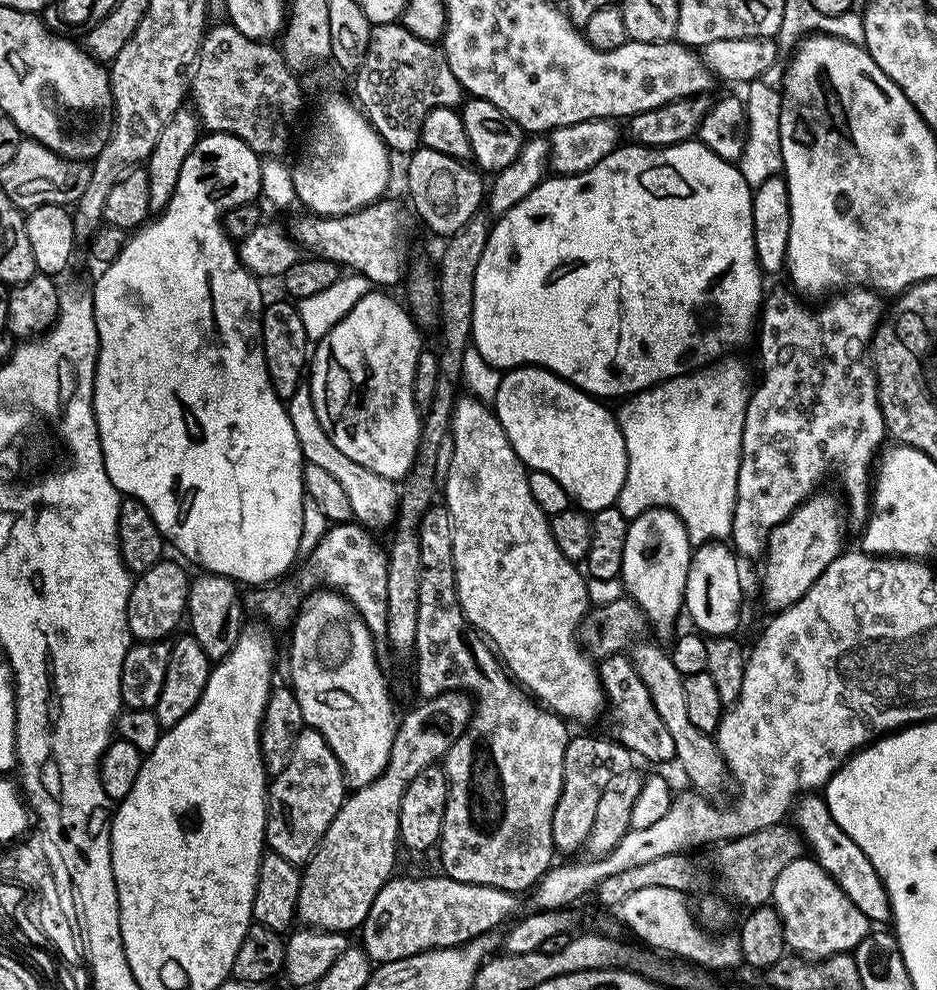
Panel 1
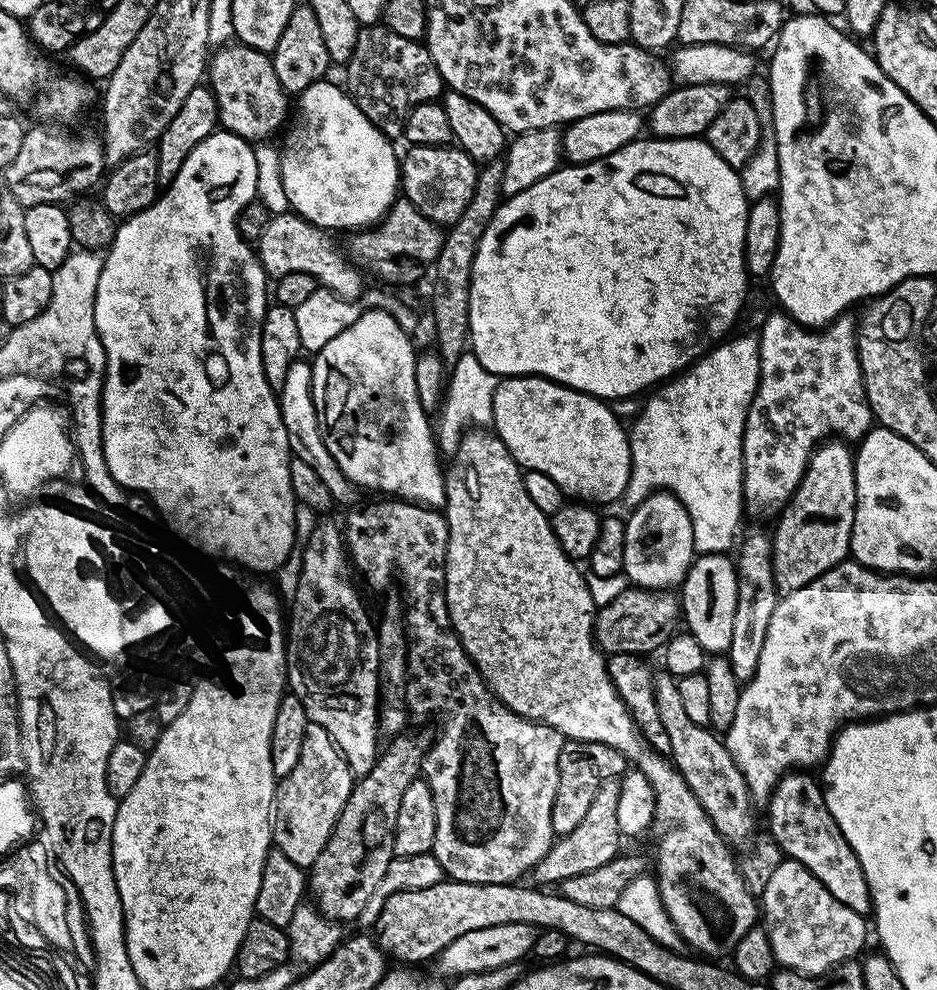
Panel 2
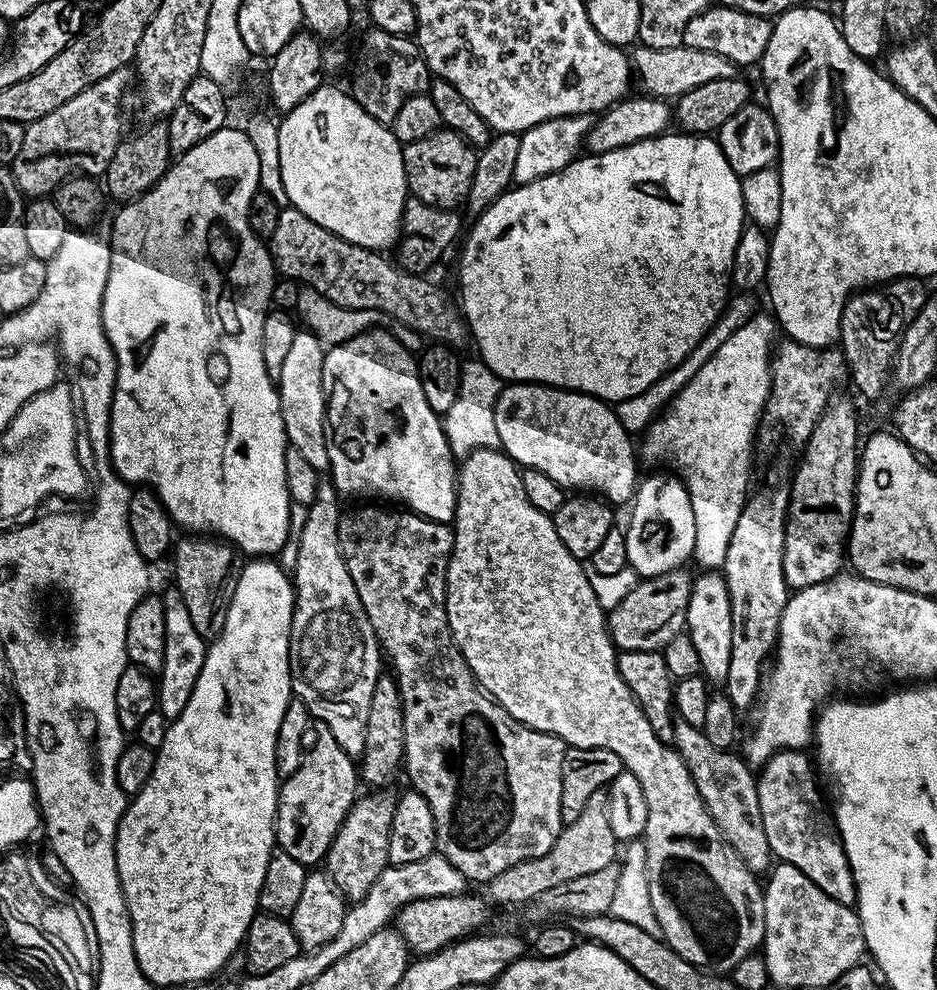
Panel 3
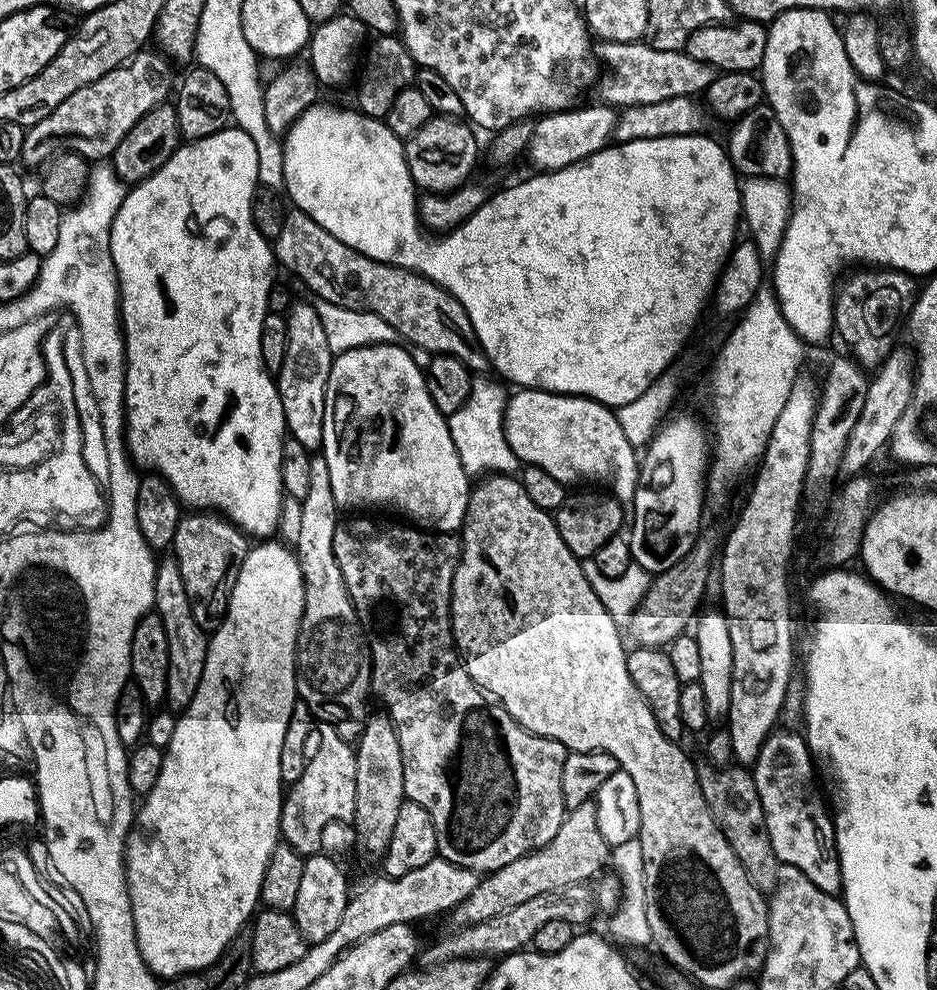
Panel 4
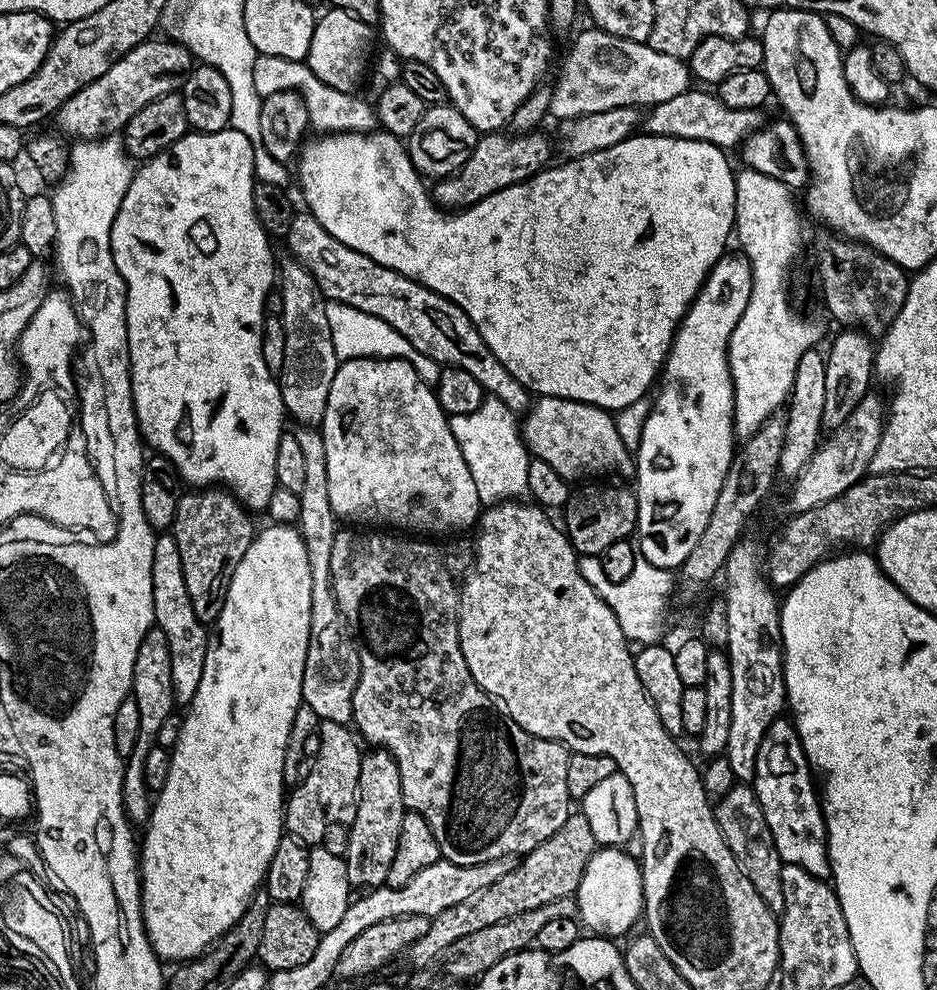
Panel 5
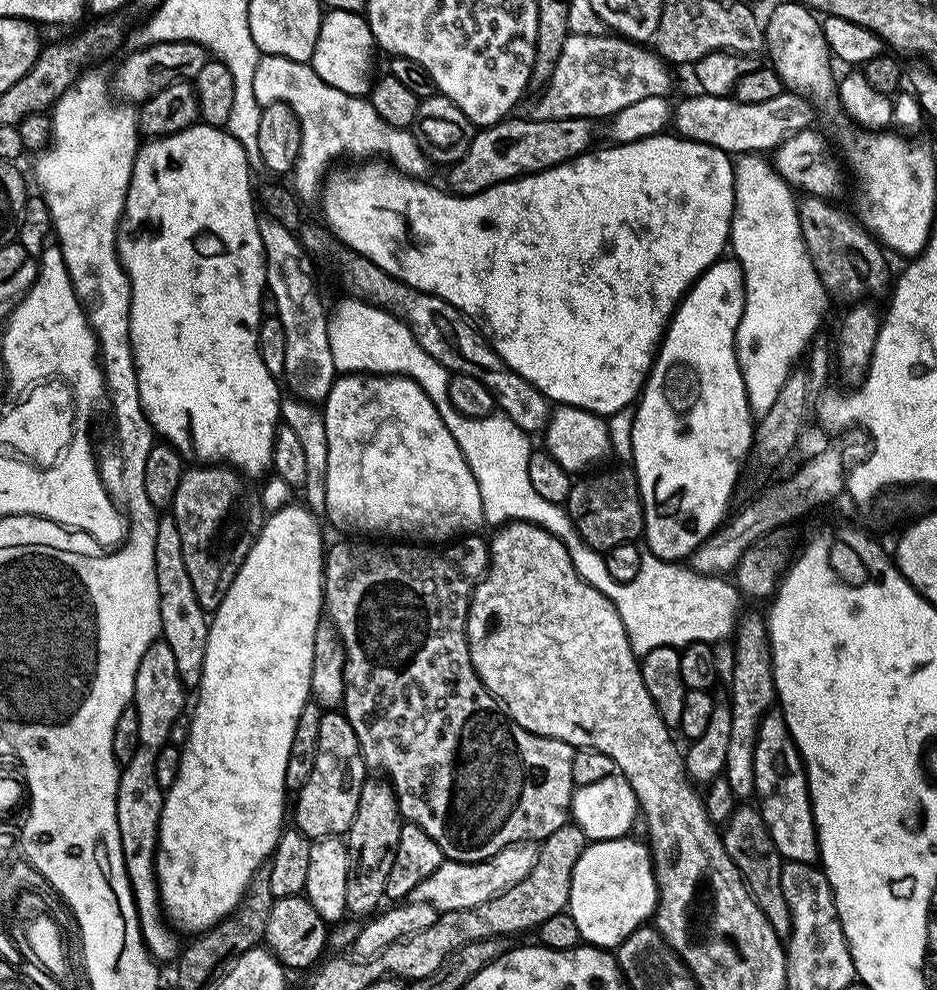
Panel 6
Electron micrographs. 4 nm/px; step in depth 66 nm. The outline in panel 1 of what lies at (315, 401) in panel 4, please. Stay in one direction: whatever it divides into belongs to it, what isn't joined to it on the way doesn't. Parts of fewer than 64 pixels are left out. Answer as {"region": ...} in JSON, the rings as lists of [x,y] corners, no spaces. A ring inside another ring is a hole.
{"region":[[[301,386],[296,389],[296,393],[286,401],[290,426],[294,426],[294,434],[298,434],[298,446],[302,450],[305,461],[314,466],[322,466],[326,474],[338,478],[342,485],[342,490],[346,490],[346,498],[350,498],[350,510],[353,517],[363,527],[369,530],[384,528],[393,523],[396,519],[398,505],[400,502],[400,492],[393,481],[382,478],[382,474],[374,474],[374,470],[366,470],[358,466],[358,462],[350,462],[334,442],[322,430],[318,422],[318,414],[314,410],[312,401],[312,389],[308,386]]]}

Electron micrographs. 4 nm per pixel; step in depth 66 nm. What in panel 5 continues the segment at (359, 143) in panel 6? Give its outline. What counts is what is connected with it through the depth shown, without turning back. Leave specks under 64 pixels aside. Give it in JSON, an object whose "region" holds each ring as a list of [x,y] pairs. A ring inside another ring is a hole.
{"region":[[[257,55],[254,62],[254,90],[263,98],[279,92],[296,92],[306,102],[308,123],[317,133],[333,132],[371,132],[377,127],[378,121],[371,103],[352,92],[336,90],[316,78],[304,60],[291,60],[277,56]]]}

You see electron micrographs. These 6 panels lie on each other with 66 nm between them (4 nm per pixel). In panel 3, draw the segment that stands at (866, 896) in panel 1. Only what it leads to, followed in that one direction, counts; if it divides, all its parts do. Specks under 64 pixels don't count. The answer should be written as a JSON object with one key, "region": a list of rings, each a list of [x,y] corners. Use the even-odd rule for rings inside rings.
{"region":[[[781,750],[759,769],[756,782],[758,806],[762,806],[766,842],[770,842],[770,850],[777,861],[802,870],[802,874],[806,874],[818,890],[830,894],[834,902],[852,906],[856,902],[854,874],[844,853],[840,833],[836,831],[833,813],[824,809],[813,761],[808,761],[804,755],[800,750]]]}

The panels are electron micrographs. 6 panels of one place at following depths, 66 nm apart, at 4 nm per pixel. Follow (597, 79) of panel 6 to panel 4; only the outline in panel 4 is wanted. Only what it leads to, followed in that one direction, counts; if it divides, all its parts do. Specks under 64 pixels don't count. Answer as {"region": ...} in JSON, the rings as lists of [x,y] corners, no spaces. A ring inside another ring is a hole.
{"region":[[[601,41],[596,48],[599,61],[608,68],[608,76],[600,86],[599,96],[605,103],[611,104],[615,108],[625,108],[630,105],[649,105],[650,102],[666,102],[670,98],[679,96],[695,97],[703,93],[704,89],[710,86],[710,82],[715,80],[718,72],[711,64],[698,62],[690,58],[687,52],[671,52],[670,50],[654,50],[646,42],[636,41],[634,43],[610,43]]]}

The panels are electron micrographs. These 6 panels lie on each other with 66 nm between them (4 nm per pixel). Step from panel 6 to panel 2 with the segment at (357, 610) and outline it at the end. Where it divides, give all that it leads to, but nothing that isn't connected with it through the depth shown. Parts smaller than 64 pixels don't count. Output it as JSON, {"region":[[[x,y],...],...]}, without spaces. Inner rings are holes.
{"region":[[[384,498],[381,504],[368,504],[365,508],[356,508],[348,516],[348,521],[343,521],[342,535],[346,541],[347,551],[356,559],[358,567],[364,571],[368,584],[372,588],[384,588],[392,580],[395,572],[400,572],[400,580],[408,591],[406,595],[406,619],[408,621],[408,710],[416,712],[444,712],[444,729],[440,737],[429,747],[424,754],[422,765],[423,779],[428,781],[430,790],[434,794],[434,806],[438,814],[438,826],[434,830],[434,846],[432,855],[438,858],[445,877],[458,882],[471,884],[515,884],[521,878],[527,877],[532,868],[546,853],[552,849],[554,833],[552,830],[552,807],[554,794],[558,794],[558,754],[562,754],[562,746],[566,737],[558,730],[545,724],[537,724],[535,720],[527,720],[524,716],[508,709],[489,688],[487,681],[480,675],[475,662],[468,656],[468,651],[462,646],[460,637],[452,631],[452,619],[448,616],[446,594],[444,593],[444,567],[448,553],[448,517],[443,511],[427,507],[423,504],[409,502],[403,498]]]}

